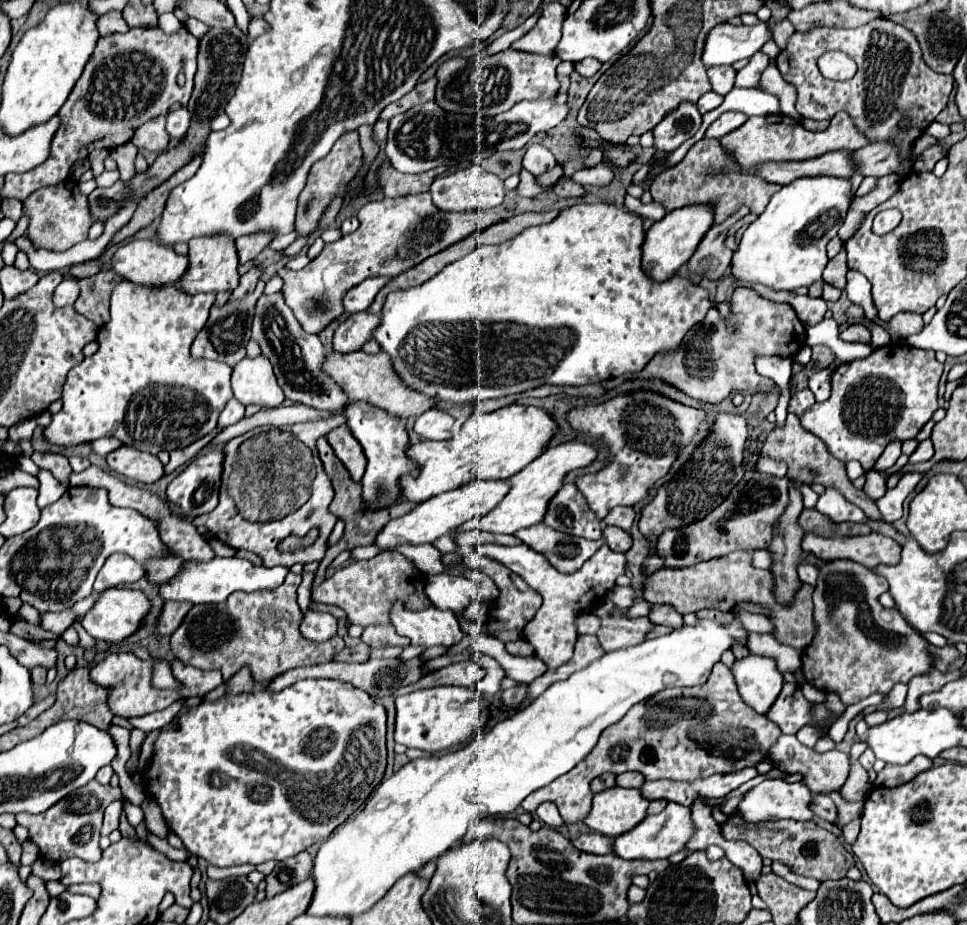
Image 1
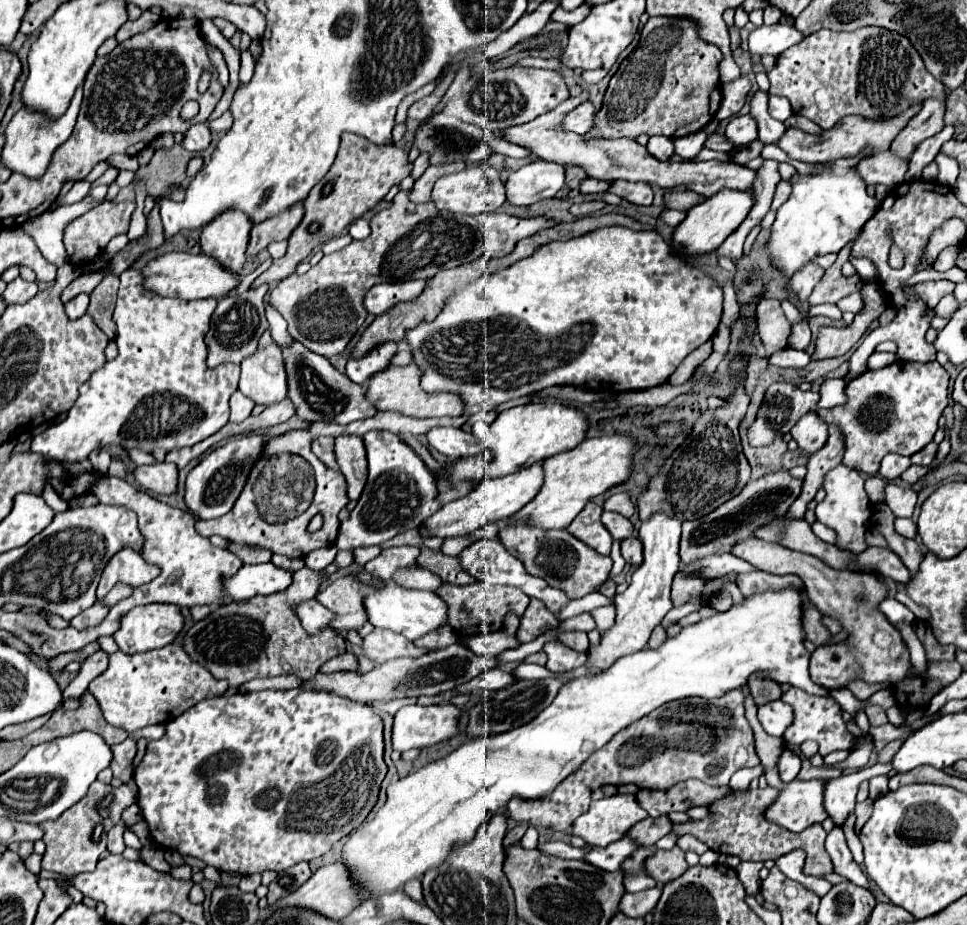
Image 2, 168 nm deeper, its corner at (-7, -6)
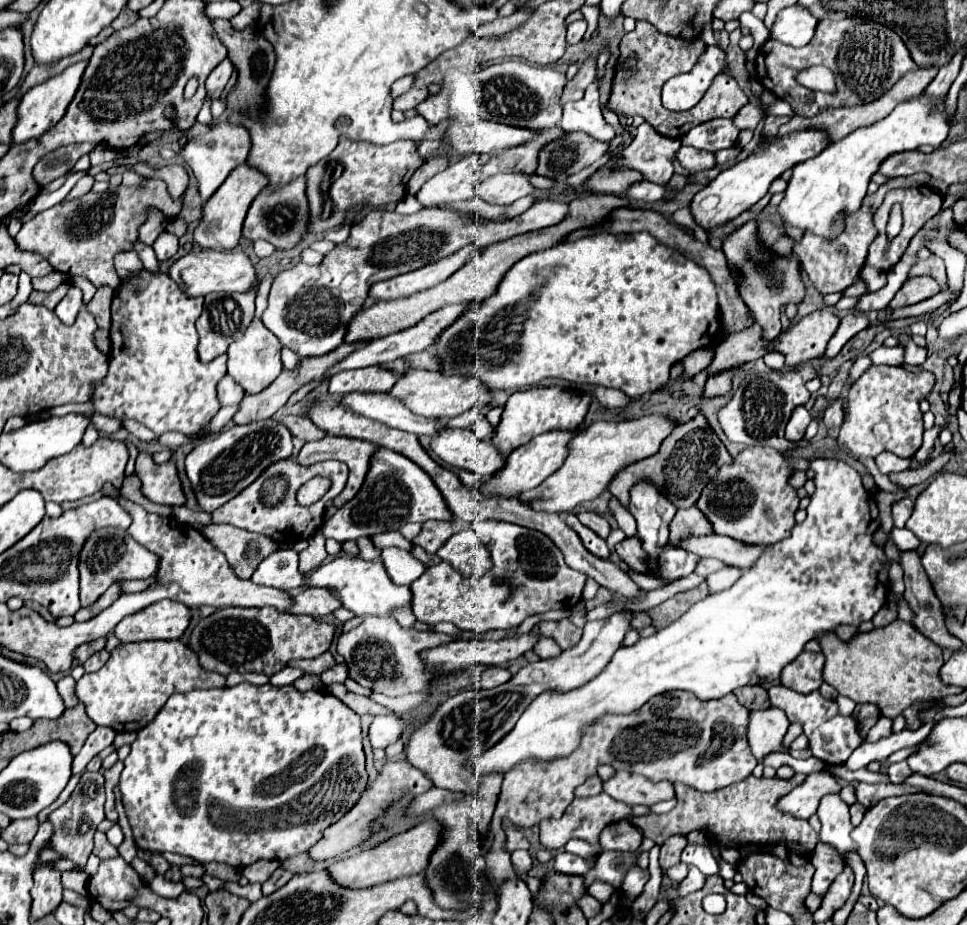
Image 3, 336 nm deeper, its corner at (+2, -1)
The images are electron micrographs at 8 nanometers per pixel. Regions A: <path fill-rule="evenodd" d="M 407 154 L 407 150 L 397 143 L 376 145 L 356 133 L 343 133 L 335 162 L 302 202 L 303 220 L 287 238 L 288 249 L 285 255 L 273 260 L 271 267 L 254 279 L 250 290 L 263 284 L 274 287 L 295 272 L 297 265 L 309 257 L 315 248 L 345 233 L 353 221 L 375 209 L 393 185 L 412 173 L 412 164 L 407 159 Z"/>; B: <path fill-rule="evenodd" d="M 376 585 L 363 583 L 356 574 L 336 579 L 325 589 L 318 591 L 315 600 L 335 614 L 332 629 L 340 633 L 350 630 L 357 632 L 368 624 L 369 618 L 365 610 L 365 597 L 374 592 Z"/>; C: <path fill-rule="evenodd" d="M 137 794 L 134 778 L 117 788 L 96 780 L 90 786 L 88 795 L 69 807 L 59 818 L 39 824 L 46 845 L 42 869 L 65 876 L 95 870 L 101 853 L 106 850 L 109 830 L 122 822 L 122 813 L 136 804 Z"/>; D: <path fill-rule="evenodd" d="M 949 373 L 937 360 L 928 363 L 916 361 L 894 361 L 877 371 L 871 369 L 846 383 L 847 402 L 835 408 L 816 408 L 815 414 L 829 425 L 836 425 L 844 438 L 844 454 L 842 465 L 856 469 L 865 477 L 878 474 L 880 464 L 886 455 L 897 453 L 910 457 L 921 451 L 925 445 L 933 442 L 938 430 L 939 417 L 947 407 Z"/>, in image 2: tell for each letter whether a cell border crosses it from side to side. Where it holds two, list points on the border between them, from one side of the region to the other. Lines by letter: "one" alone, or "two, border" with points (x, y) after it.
A: one
B: one
C: one
D: one

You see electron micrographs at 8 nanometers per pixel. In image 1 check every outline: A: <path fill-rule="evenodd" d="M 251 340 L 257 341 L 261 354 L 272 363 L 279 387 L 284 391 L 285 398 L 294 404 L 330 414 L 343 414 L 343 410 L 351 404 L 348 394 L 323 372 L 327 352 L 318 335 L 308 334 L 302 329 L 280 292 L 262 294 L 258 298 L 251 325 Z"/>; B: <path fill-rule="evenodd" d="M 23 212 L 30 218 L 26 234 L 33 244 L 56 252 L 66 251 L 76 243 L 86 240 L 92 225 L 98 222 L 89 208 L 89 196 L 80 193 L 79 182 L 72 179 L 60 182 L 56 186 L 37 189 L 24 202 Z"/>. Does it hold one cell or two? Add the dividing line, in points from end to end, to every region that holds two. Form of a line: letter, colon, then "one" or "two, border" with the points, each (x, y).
A: one
B: one

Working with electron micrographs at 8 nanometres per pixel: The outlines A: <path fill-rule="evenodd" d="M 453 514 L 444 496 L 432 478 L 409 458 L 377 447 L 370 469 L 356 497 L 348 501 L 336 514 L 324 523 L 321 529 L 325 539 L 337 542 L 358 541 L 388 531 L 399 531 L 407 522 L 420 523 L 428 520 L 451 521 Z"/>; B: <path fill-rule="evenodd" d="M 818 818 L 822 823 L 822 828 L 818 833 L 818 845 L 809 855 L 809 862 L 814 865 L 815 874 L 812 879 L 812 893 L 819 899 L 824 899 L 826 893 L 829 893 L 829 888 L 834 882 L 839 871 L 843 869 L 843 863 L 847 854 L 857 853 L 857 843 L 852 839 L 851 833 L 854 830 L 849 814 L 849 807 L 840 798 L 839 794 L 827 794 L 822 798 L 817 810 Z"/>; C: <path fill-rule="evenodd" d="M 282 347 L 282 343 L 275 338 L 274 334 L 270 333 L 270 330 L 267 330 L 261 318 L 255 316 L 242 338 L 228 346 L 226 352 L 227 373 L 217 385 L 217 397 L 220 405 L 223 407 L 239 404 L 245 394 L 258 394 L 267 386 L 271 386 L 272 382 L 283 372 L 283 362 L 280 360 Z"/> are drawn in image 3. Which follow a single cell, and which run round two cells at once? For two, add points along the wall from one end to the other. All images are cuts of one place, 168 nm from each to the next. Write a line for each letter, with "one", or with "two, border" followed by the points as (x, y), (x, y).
A: one
B: two, border (819, 843), (829, 845), (843, 859)
C: two, border (226, 373), (237, 383), (245, 393)

